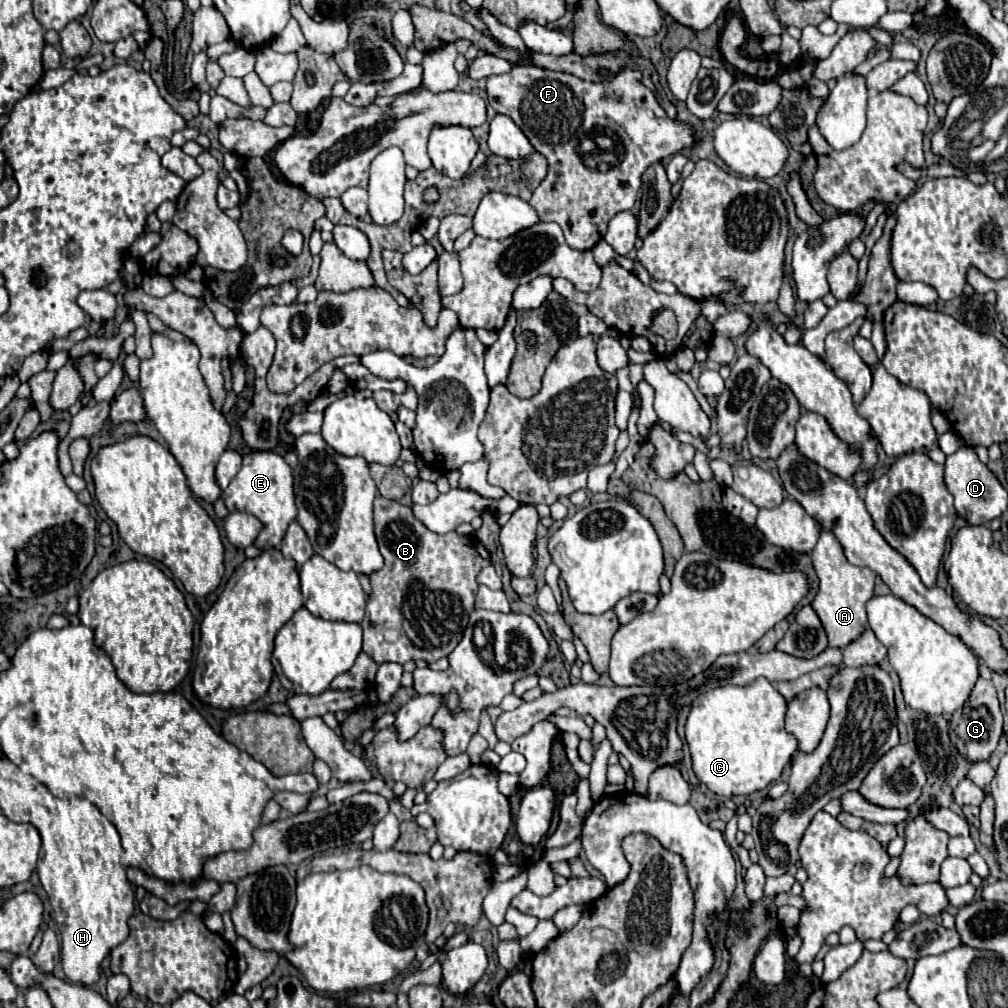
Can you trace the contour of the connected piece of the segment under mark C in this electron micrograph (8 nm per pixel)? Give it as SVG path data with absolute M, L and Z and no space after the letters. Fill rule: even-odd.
M756 678L748 686L720 686L704 692L698 696L686 720L686 742L692 754L692 768L696 778L708 786L718 796L732 796L732 794L752 794L764 790L770 782L778 780L784 766L790 764L792 752L798 748L798 740L786 732L784 728L784 714L786 714L786 700L780 692L766 680Z

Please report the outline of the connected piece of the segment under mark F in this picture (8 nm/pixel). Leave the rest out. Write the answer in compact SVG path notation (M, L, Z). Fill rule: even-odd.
M514 64L510 72L488 78L488 104L498 114L510 116L524 130L536 152L544 154L548 160L548 176L534 190L530 206L536 210L540 220L560 224L568 246L574 250L594 248L604 238L608 220L634 206L642 184L642 172L650 164L694 144L694 132L688 126L670 120L658 106L654 94L640 80L642 74L638 70L622 70L612 82L596 84L572 74L552 72L528 64Z

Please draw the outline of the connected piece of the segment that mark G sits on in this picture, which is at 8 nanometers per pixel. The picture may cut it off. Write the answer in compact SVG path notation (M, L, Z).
M978 678L970 698L966 704L952 714L952 720L948 722L950 738L956 742L956 748L960 754L968 756L970 760L988 760L990 754L996 750L998 740L1002 738L1002 710L996 698L996 688L990 680Z

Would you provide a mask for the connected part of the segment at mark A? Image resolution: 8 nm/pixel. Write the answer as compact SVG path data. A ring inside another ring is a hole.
M828 530L820 532L820 540L814 546L814 550L810 552L810 560L812 560L812 566L820 580L818 594L812 600L812 608L816 610L818 618L822 620L822 624L826 628L830 646L844 648L846 644L856 640L866 628L866 602L874 594L876 574L870 568L860 568L860 566L850 564L844 556L840 542Z

